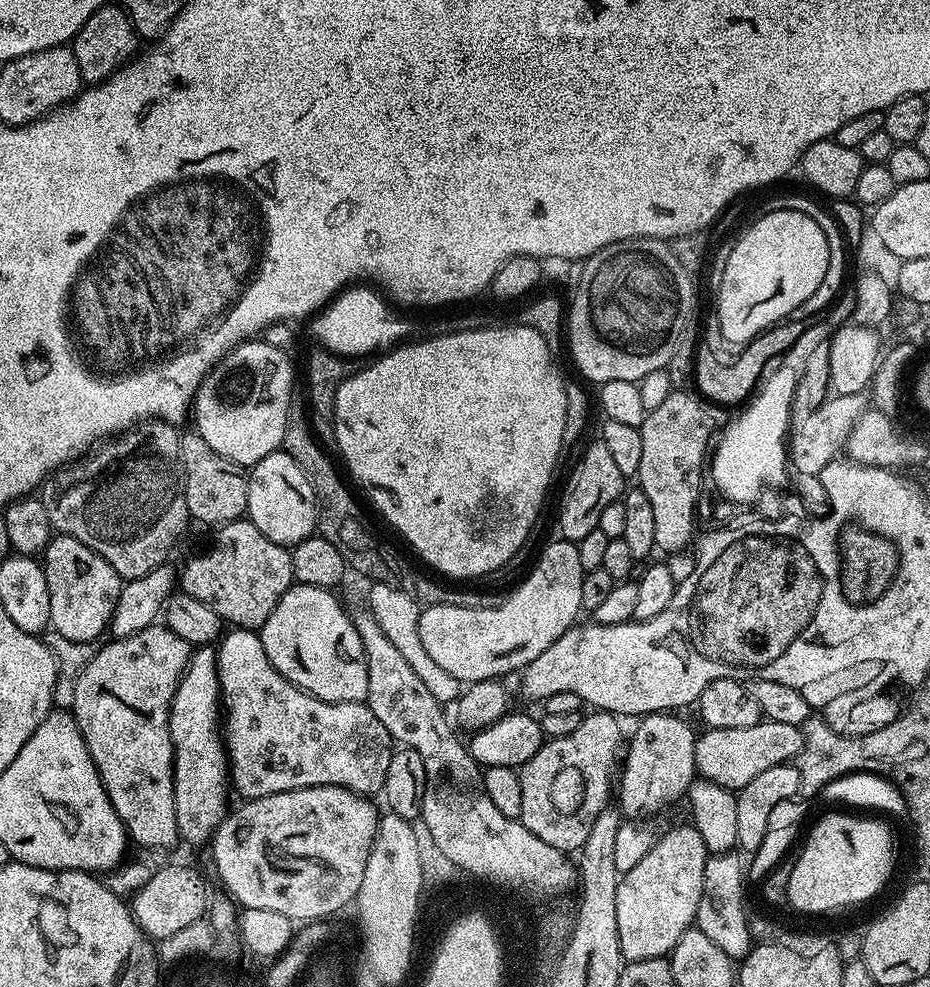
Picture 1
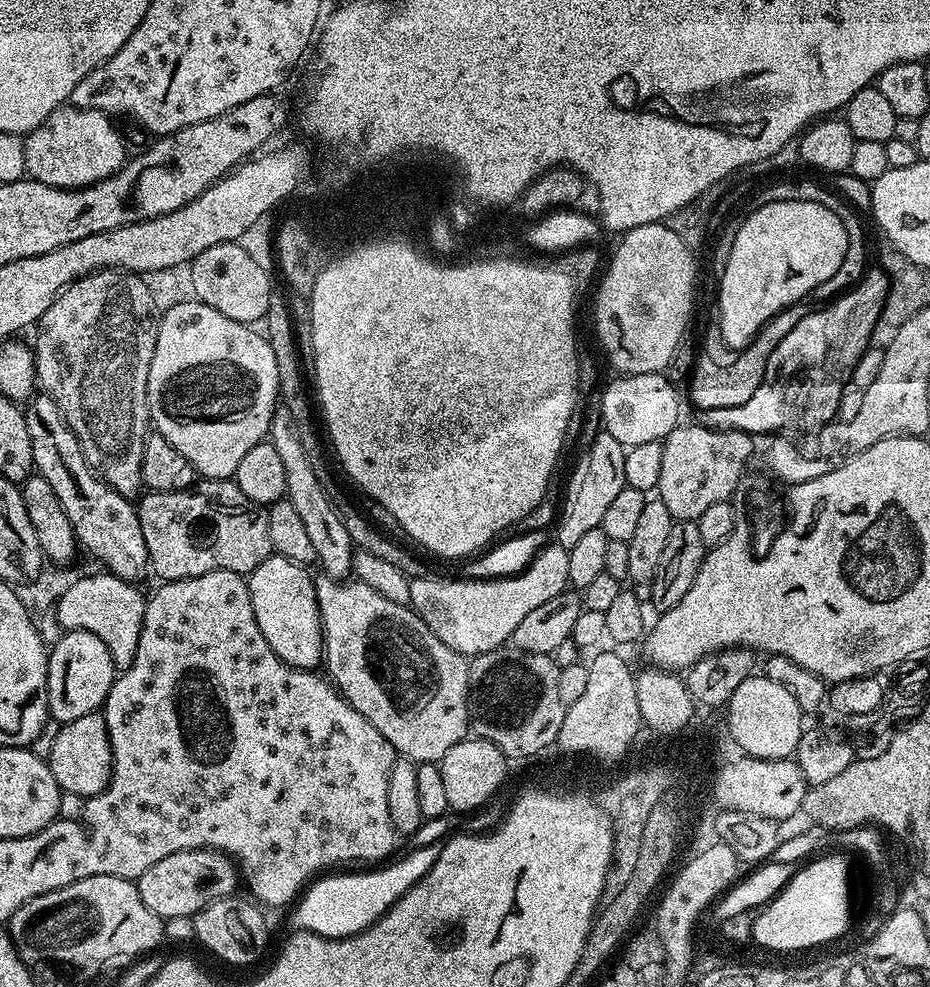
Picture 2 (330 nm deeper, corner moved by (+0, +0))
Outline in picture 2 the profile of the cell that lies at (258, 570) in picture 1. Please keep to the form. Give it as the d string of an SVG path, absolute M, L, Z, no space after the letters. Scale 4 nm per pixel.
M200 478L192 487L177 492L145 491L139 497L136 513L142 526L142 538L146 542L151 575L161 576L159 579L164 582L194 578L210 574L214 570L247 574L256 569L266 557L273 555L267 511L250 498L246 498L246 494L242 494L242 490L232 478Z

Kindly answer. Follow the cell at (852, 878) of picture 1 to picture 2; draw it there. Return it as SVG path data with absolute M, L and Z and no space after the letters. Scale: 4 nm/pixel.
M824 856L805 863L792 880L762 907L752 940L772 952L815 949L815 944L836 940L848 928L848 864L840 856Z

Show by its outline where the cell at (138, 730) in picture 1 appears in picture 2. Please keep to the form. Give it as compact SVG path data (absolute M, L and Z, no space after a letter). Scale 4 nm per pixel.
M100 712L86 714L74 722L63 725L52 740L52 749L46 752L48 769L54 774L61 793L79 798L97 796L108 786L112 777L112 747L106 722Z

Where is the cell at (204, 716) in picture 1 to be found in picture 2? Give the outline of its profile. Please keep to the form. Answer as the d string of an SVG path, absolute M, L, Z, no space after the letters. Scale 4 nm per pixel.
M99 570L93 576L80 576L65 592L57 595L54 611L61 629L69 632L89 632L98 634L110 650L110 658L118 670L132 665L138 650L138 640L142 634L144 621L145 593L140 593L135 583L115 576L113 572Z

